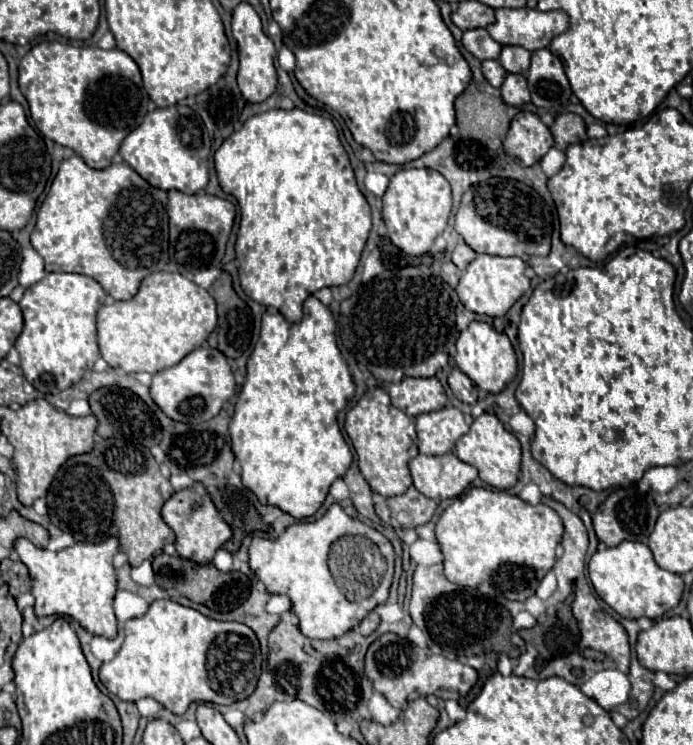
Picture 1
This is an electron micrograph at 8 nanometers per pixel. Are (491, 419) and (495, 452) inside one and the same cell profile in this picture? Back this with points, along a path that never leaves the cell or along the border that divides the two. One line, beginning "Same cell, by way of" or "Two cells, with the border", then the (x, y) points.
Same cell, by way of (493, 445)

